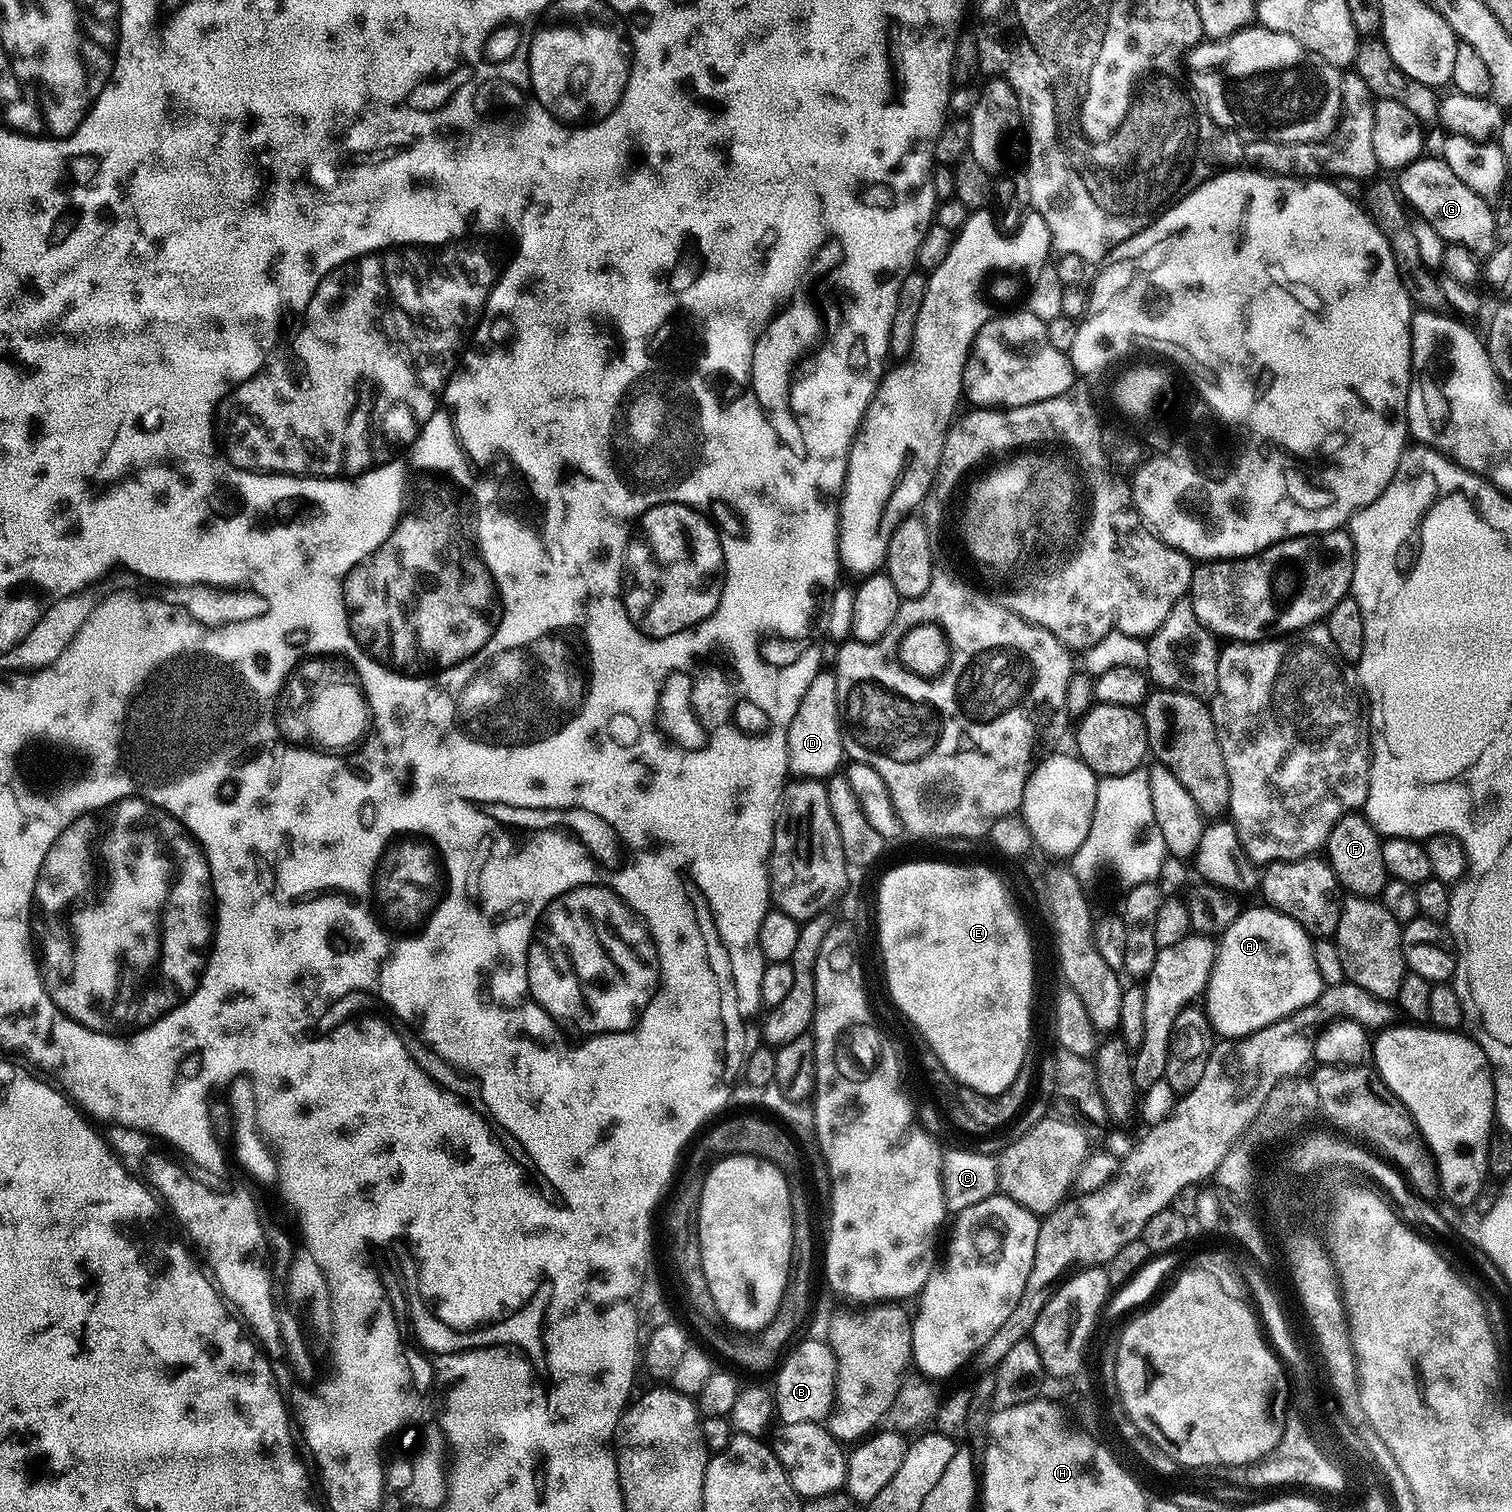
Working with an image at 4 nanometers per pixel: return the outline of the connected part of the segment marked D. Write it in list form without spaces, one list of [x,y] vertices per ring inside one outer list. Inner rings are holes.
[[[822,670],[814,678],[814,682],[810,682],[806,694],[802,694],[802,702],[798,702],[798,714],[794,714],[788,727],[789,773],[793,777],[809,780],[833,775],[846,760],[840,729],[836,673],[832,670]]]

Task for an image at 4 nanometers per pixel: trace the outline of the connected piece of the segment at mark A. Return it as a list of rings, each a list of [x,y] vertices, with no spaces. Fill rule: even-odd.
[[[1245,907],[1219,937],[1216,961],[1204,988],[1204,1013],[1213,1033],[1225,1040],[1254,1034],[1310,1006],[1326,987],[1314,963],[1314,940],[1308,931],[1277,908],[1259,907]]]

